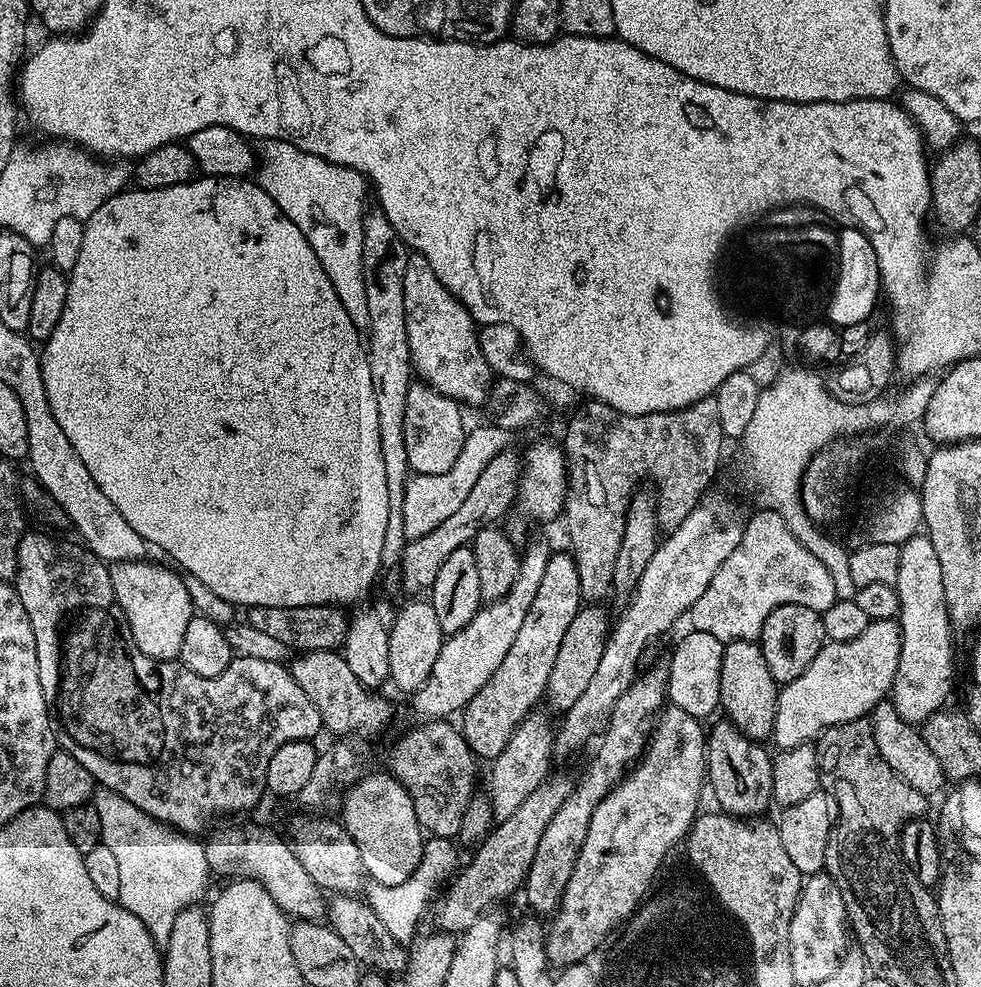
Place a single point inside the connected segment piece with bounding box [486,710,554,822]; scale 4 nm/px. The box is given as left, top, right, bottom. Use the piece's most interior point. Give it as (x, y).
(523, 766)

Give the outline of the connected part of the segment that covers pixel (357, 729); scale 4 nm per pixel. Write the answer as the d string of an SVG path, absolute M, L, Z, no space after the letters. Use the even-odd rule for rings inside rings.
M314 650L301 652L290 664L294 682L302 686L306 698L318 706L320 723L325 729L333 732L336 738L352 738L348 736L376 736L392 720L392 704L383 700L380 694L362 686L354 675L354 670L346 662L339 651Z

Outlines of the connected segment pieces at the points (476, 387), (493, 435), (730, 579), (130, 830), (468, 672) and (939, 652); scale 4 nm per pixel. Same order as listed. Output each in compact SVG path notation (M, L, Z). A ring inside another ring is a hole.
M409 251L406 258L406 274L402 274L402 294L406 302L406 338L410 338L410 354L415 375L444 396L449 396L461 406L487 405L488 392L492 388L494 373L482 354L478 325L468 313L468 307L453 292L446 290L430 267L430 262L420 252Z
M503 426L497 428L480 428L477 432L469 431L464 437L464 445L458 454L458 461L454 462L445 475L422 475L415 473L409 477L403 498L403 522L405 523L406 536L409 539L422 538L422 534L430 534L435 526L446 522L454 514L466 497L474 482L478 482L482 470L486 470L486 462L494 458L494 454L505 451L509 447L509 429Z
M756 510L747 517L742 542L734 546L730 558L718 566L718 574L710 578L710 586L690 610L691 627L698 632L714 634L714 638L759 641L766 618L778 606L797 604L823 614L834 606L836 591L830 570L790 534L790 526L776 512Z
M97 787L94 792L94 803L98 810L98 819L102 821L102 842L115 855L119 869L119 899L121 908L130 910L146 930L156 940L157 945L163 946L170 938L170 930L174 930L174 918L189 904L197 903L208 884L210 869L204 844L195 836L177 832L168 824L158 822L146 814L146 810L138 810L134 802L126 802L122 794L114 794L114 790Z
M532 544L523 549L518 566L518 578L510 586L510 590L500 600L485 603L462 626L462 630L451 633L445 639L442 650L438 654L438 662L434 662L434 670L430 670L430 678L417 692L411 693L412 708L420 715L421 721L443 720L452 715L463 713L464 708L490 682L490 674L502 666L502 658L510 651L510 645L522 627L530 605L534 603L534 594L538 594L538 586L546 571L546 562L550 548L544 544Z
M926 534L911 536L905 544L900 545L898 558L898 578L895 590L900 603L898 623L902 636L898 670L894 674L890 699L892 705L902 714L907 724L913 726L923 725L930 714L941 711L952 692L952 679L956 676L956 656L952 653L952 635L954 629L952 620L948 617L946 606L946 590L942 590L942 562L938 562L938 553L934 550L934 542Z

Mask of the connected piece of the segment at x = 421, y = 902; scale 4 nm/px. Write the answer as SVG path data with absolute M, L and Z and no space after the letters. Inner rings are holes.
M428 836L424 841L422 858L418 862L418 866L414 866L414 874L410 874L410 878L406 878L406 882L400 882L398 886L382 886L377 880L369 879L367 881L366 902L372 907L374 914L378 914L382 926L386 926L386 930L390 930L394 942L408 946L417 939L416 927L419 926L420 919L424 916L428 902L430 904L433 901L445 881L457 871L455 847L457 848L457 845L449 837Z

